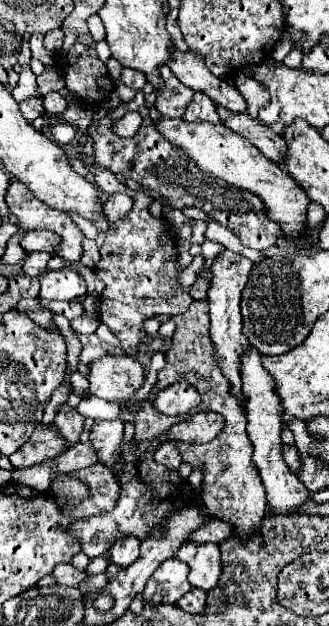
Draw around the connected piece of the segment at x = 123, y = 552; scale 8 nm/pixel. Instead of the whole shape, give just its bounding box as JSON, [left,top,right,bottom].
[110,537,140,569]

